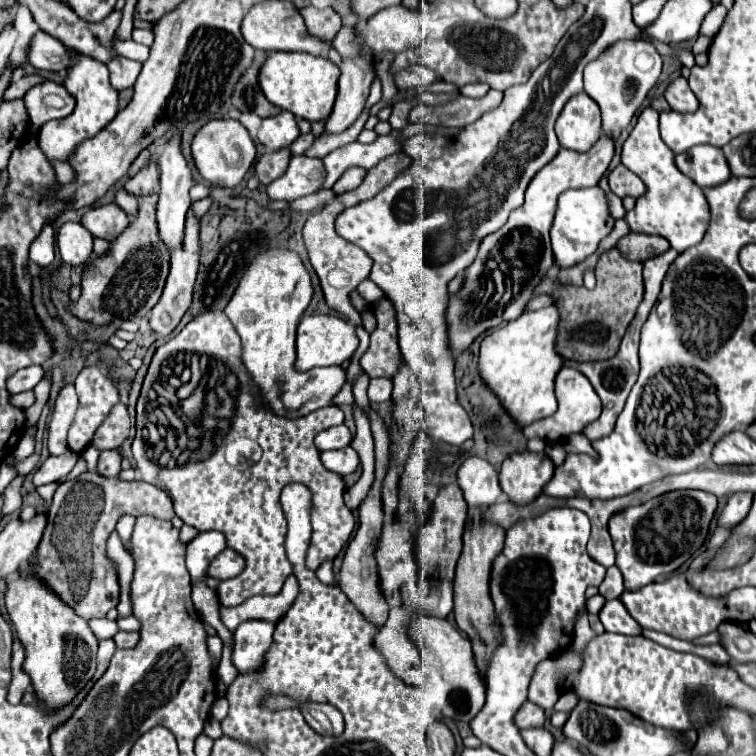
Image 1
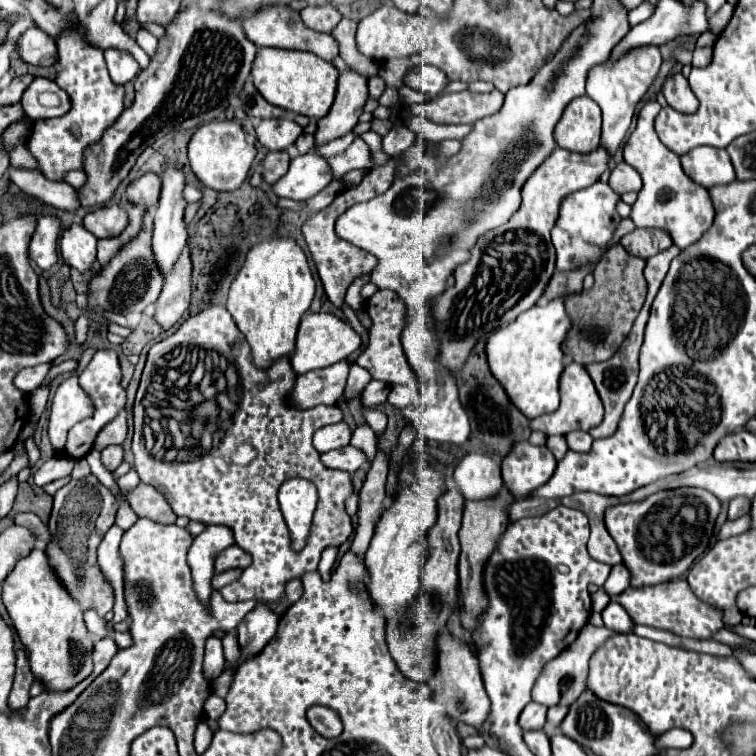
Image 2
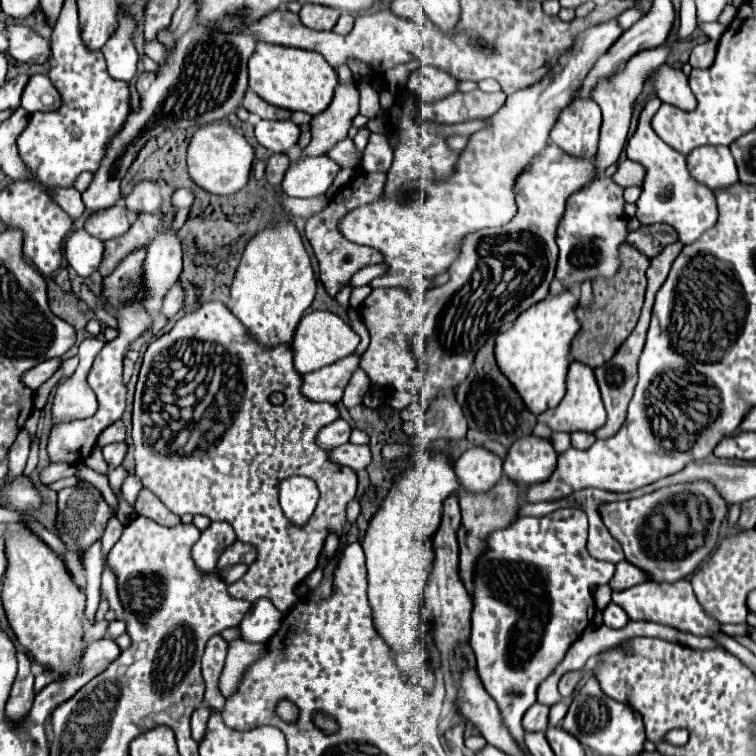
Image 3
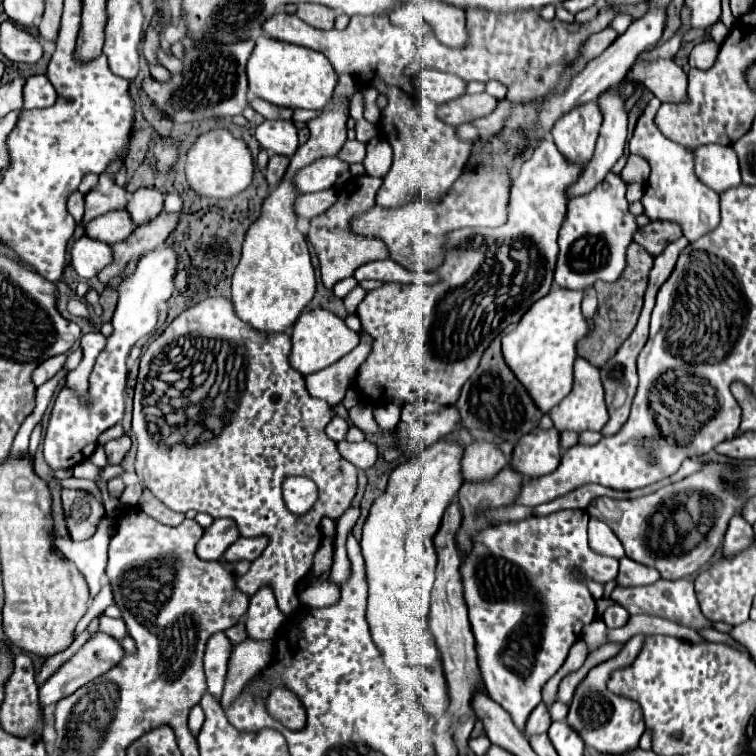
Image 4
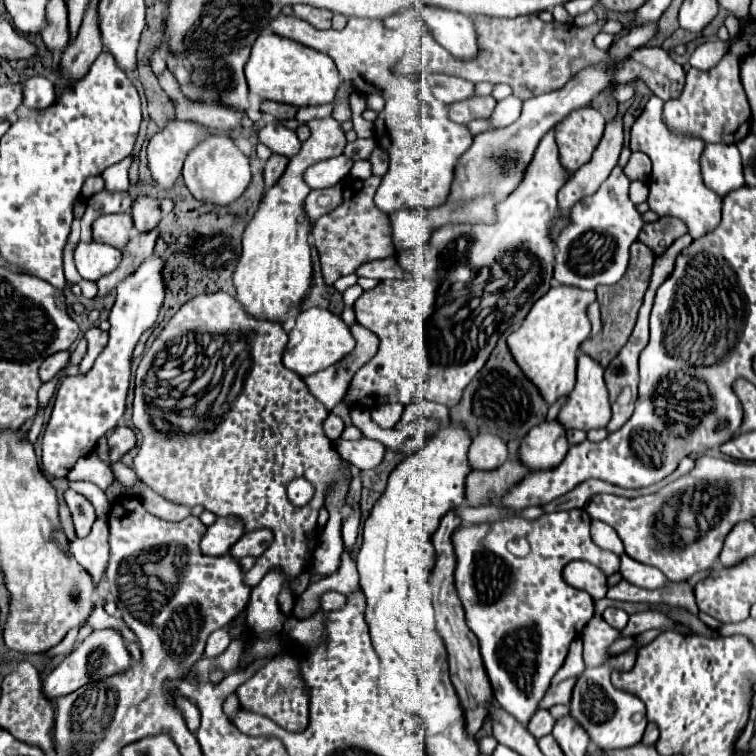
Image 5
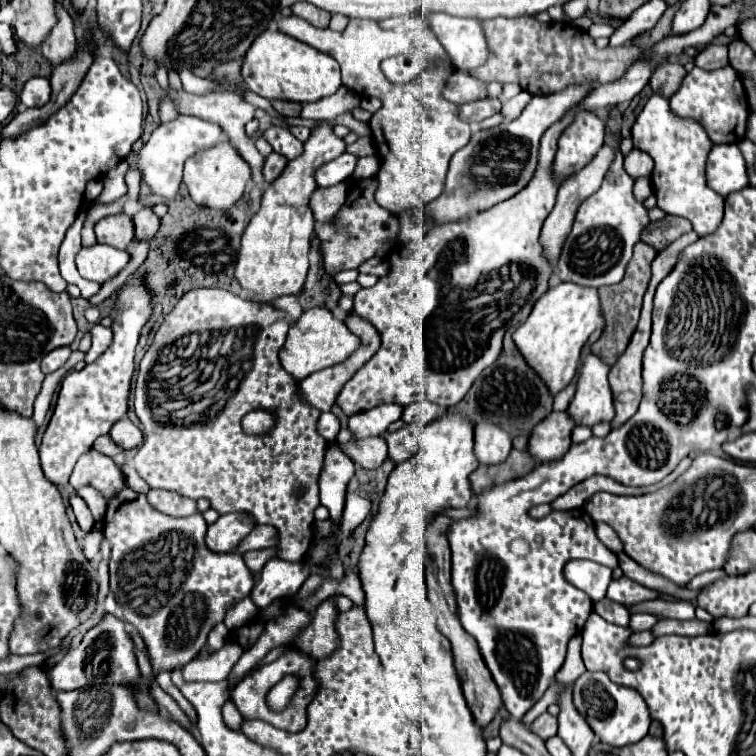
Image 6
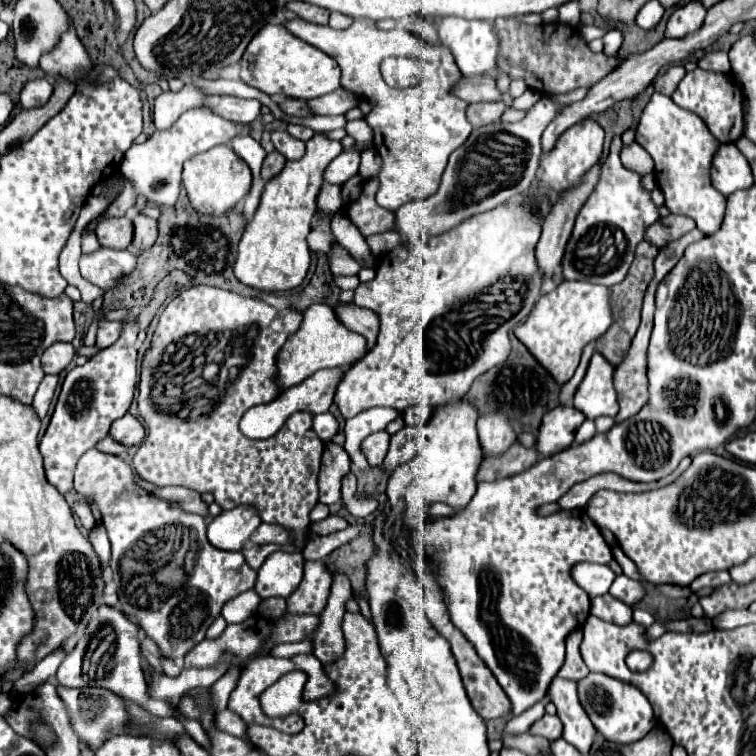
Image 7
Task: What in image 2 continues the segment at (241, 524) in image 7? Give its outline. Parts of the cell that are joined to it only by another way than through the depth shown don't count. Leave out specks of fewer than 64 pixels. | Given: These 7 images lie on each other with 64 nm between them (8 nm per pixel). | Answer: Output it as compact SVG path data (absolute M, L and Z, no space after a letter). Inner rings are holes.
M208 526L202 534L198 534L188 550L188 566L192 570L194 590L198 600L206 606L210 600L210 580L214 576L214 558L234 544L232 532L224 526Z

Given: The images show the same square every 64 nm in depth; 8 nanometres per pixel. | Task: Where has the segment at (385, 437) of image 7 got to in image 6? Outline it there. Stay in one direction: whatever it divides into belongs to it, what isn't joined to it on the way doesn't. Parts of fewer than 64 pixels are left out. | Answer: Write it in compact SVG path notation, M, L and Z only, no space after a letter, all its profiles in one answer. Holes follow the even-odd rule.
M370 436L370 438L362 438L362 440L354 440L354 442L336 442L340 450L344 450L344 454L358 464L360 468L378 468L386 456L388 456L388 446L384 442L384 438L380 436Z

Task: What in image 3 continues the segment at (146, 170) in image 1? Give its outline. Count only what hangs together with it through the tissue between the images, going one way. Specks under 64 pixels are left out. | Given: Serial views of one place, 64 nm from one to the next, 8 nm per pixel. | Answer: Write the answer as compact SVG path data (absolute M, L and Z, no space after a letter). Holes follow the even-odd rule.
M152 180L138 182L126 196L126 208L130 214L138 212L158 212L162 206L162 190Z

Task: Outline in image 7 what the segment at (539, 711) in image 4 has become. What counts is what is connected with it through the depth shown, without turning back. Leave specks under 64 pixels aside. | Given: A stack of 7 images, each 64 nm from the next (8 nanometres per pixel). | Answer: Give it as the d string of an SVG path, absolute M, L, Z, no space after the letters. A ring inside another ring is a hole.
M544 714L540 720L536 720L532 726L530 726L530 734L536 734L536 736L542 736L546 740L556 740L562 736L562 724L560 724L560 718L558 716L550 716L550 714Z

